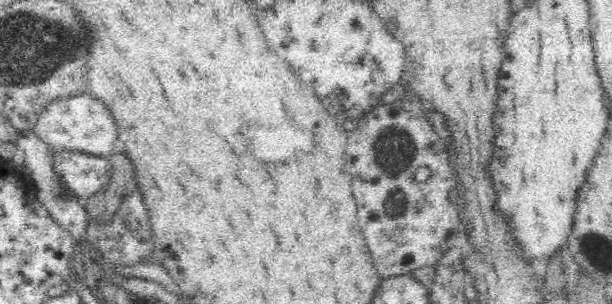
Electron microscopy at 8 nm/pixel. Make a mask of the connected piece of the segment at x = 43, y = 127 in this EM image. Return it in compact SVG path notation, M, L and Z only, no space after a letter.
M90 95L52 101L35 121L33 132L55 153L68 150L71 154L82 152L92 156L111 158L115 155L117 125L102 101Z

